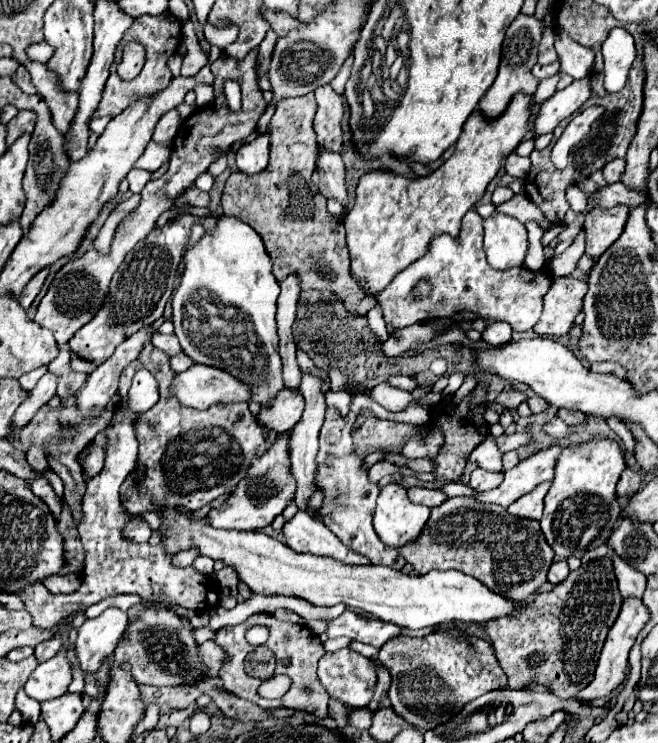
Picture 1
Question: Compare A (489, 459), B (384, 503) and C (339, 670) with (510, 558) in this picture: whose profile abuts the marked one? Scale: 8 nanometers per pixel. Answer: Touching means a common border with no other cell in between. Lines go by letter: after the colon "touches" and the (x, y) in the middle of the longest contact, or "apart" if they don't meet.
A: apart
B: touches (421, 534)
C: apart

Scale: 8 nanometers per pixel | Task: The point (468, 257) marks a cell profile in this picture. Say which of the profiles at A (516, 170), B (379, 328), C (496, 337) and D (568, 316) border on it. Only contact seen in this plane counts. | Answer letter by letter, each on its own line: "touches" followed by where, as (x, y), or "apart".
A: apart
B: touches (380, 314)
C: touches (505, 322)
D: touches (542, 304)

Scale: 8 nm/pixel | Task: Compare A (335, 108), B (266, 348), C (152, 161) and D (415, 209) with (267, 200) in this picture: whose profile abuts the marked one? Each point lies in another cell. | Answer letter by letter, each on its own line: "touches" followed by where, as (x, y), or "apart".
A: touches (312, 122)
B: touches (261, 241)
C: apart
D: touches (350, 263)

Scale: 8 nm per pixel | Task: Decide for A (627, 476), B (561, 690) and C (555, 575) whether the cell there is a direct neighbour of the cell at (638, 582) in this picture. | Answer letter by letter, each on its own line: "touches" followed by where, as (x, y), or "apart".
A: apart
B: touches (616, 577)
C: apart

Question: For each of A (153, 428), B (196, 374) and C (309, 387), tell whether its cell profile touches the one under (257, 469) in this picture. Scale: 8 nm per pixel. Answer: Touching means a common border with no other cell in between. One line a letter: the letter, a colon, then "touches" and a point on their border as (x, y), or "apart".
A: touches (247, 469)
B: apart
C: touches (290, 468)

